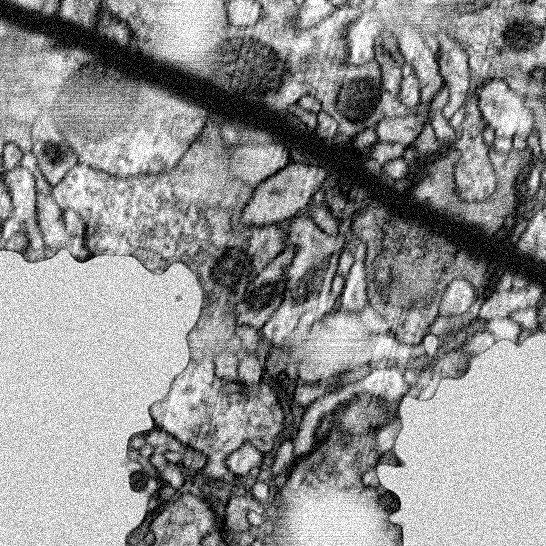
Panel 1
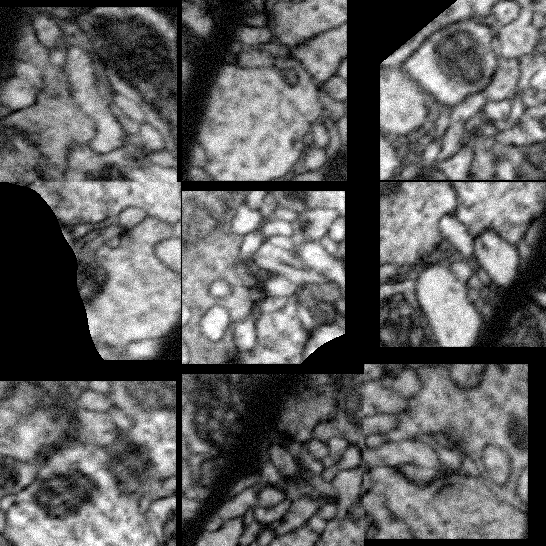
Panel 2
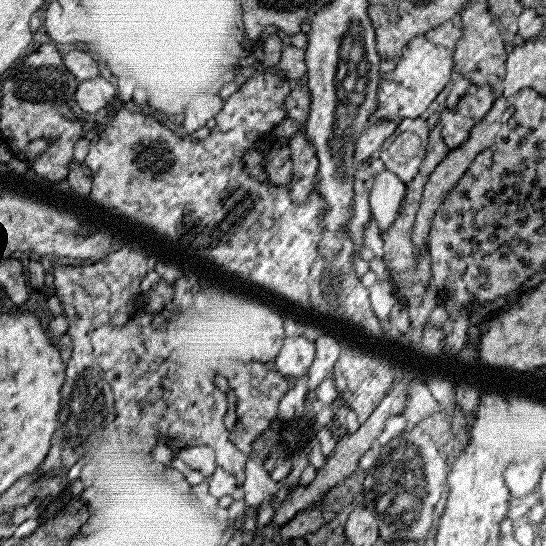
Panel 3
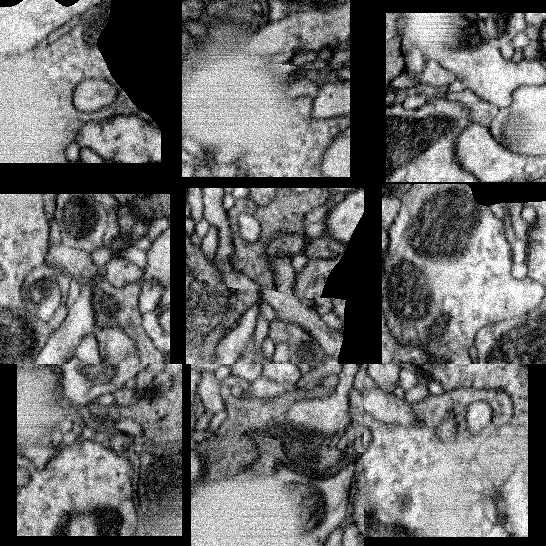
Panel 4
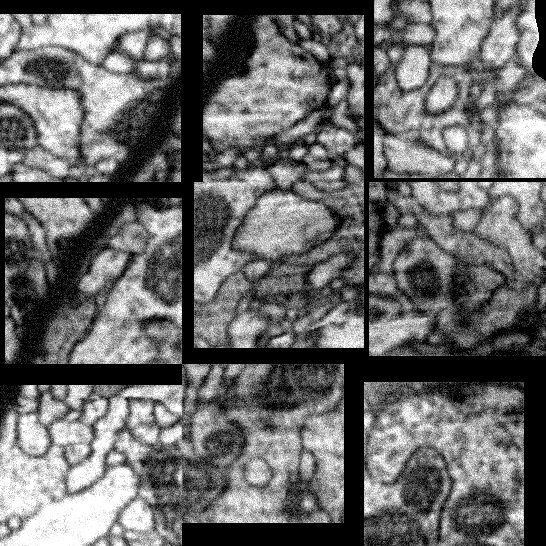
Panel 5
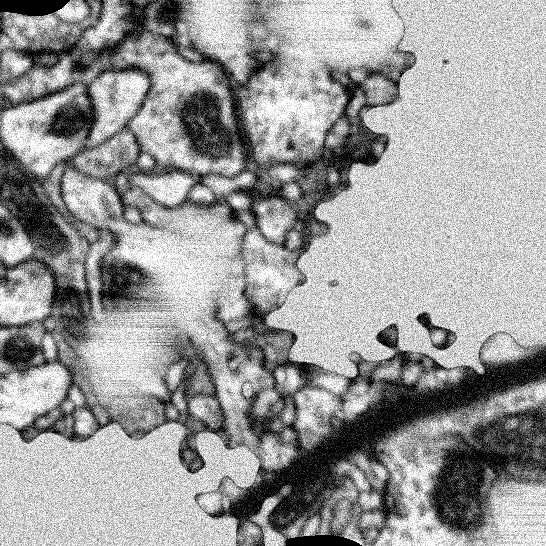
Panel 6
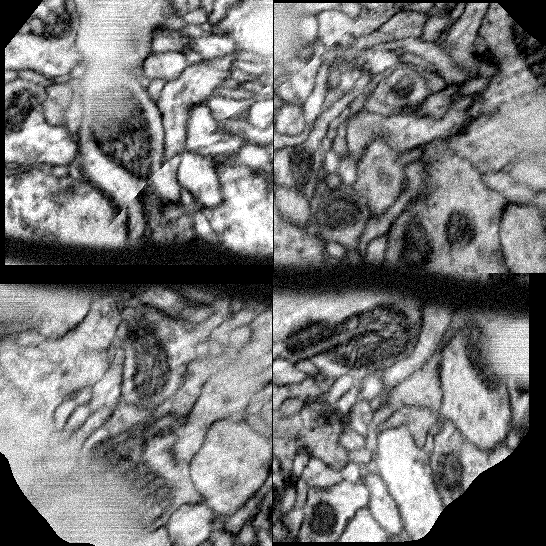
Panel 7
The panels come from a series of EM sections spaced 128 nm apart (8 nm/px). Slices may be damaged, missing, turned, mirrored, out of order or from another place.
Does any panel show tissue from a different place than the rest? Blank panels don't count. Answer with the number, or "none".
3

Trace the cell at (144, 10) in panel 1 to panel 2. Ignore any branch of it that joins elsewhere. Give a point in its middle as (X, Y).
(78, 535)

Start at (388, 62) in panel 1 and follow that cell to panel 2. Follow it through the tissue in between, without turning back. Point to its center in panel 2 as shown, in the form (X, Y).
(267, 497)

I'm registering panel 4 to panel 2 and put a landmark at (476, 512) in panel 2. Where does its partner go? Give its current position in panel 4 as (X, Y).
(458, 367)

